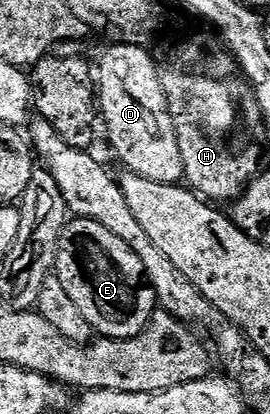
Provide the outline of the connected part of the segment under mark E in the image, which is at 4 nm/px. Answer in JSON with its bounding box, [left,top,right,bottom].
[56,217,154,338]

